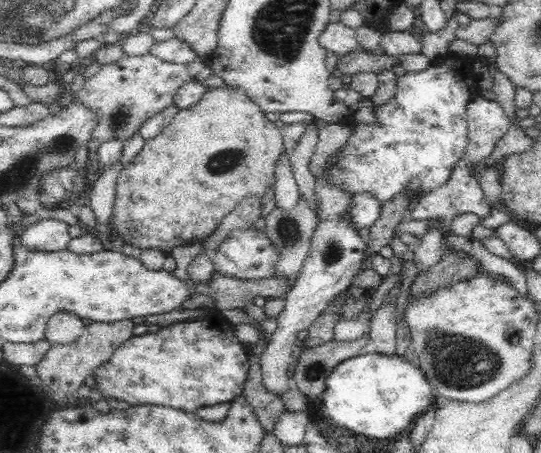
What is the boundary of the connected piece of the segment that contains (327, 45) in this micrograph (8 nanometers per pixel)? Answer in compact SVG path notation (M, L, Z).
M328 21L319 38L320 46L326 54L334 53L338 57L350 54L358 49L355 31L356 29L349 28L340 21L334 23Z

